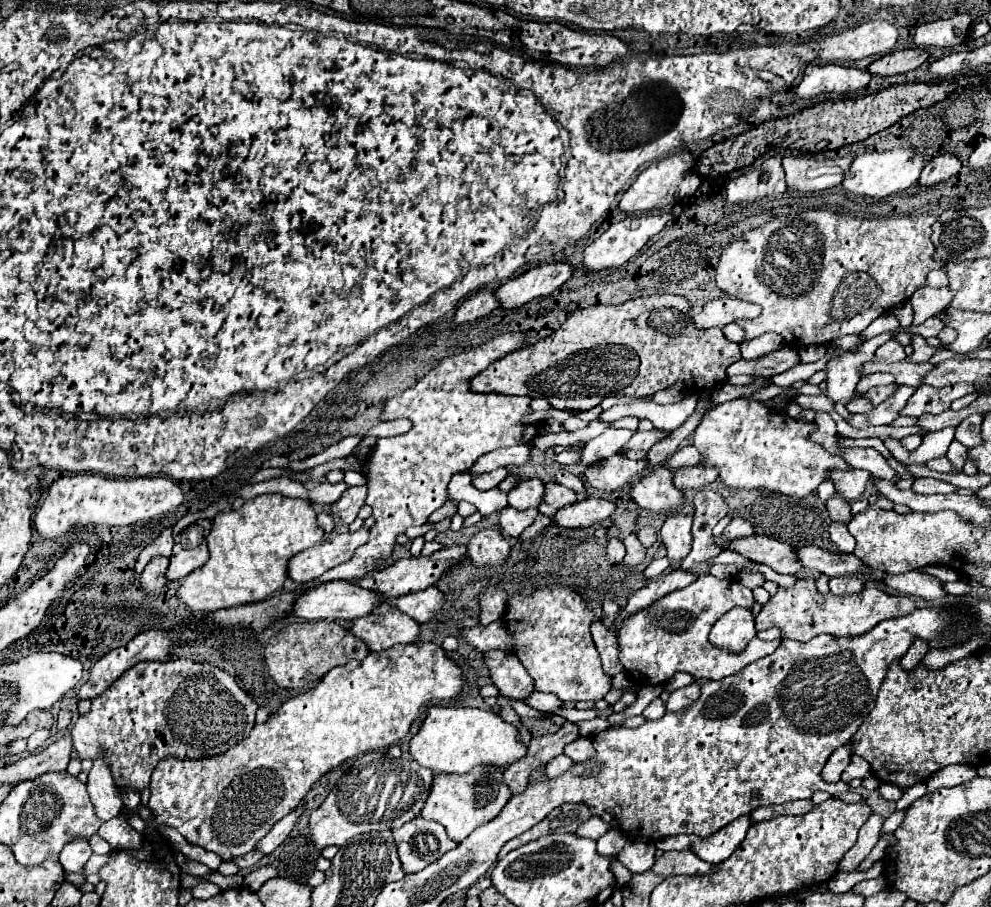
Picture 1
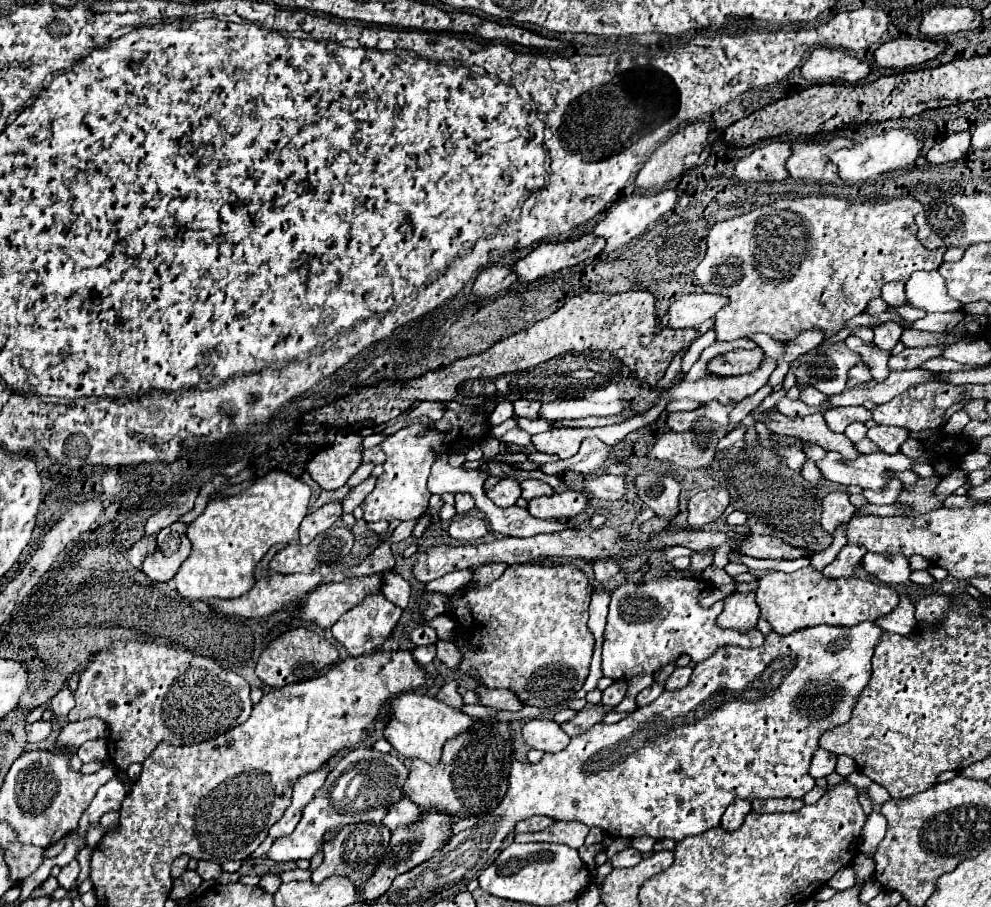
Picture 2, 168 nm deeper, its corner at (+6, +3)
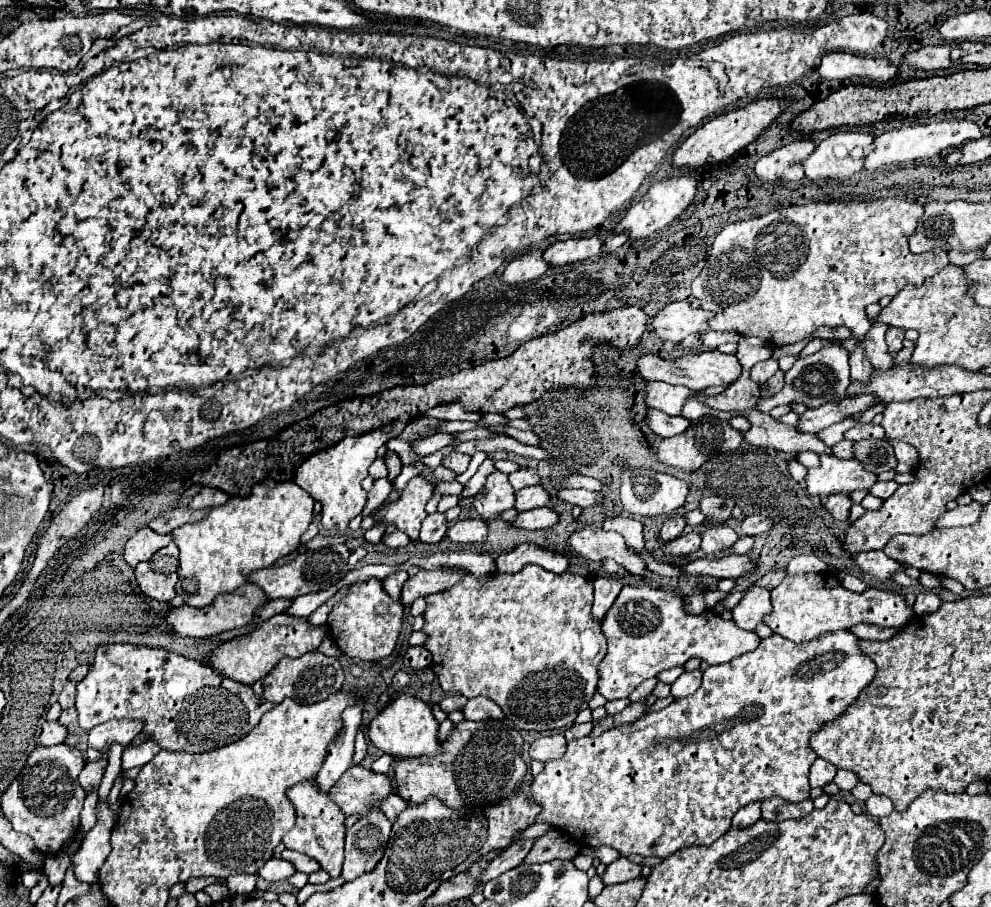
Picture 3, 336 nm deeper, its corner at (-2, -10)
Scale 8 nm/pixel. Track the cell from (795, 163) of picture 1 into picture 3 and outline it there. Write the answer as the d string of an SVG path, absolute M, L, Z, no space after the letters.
M839 131L817 145L803 161L807 179L847 179L863 169L863 159L873 149L873 135L867 131Z

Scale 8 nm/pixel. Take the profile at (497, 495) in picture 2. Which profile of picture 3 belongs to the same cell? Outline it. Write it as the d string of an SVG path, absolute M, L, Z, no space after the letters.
M493 471L483 489L473 497L475 511L485 519L497 519L501 511L513 507L513 487L507 481L507 475L501 471Z

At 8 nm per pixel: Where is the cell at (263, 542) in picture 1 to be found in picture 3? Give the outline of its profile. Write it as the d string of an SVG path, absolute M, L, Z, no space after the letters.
M291 481L275 483L271 489L259 483L253 485L249 497L229 497L225 505L213 507L201 521L173 529L171 535L179 547L177 595L191 607L205 607L213 597L245 585L249 573L271 567L279 557L299 547L299 537L313 517L313 503L313 497Z

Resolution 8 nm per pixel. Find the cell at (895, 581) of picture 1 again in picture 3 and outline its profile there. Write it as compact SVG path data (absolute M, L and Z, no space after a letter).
M865 551L865 553L857 553L853 555L855 563L863 569L863 573L877 577L879 581L889 581L893 571L899 567L897 561L885 557L883 551Z

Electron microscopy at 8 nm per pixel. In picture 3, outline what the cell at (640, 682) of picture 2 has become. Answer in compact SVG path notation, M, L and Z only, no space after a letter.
M647 679L647 681L643 681L643 683L629 695L629 701L639 701L639 699L651 695L651 691L653 691L655 685L657 685L657 679Z

